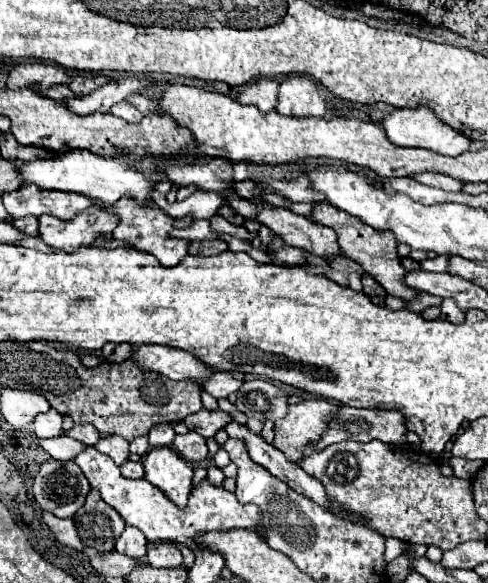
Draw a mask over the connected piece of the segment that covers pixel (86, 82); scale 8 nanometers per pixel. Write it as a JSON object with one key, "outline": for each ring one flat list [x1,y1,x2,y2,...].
{"outline":[[76,76,70,84,68,84,68,88,76,94,76,96,86,96,86,94,90,94,90,92,94,92,96,88,100,88,100,86,104,86,106,82,112,82,112,78,108,78,108,76,94,76,94,78,84,78,84,76]]}

